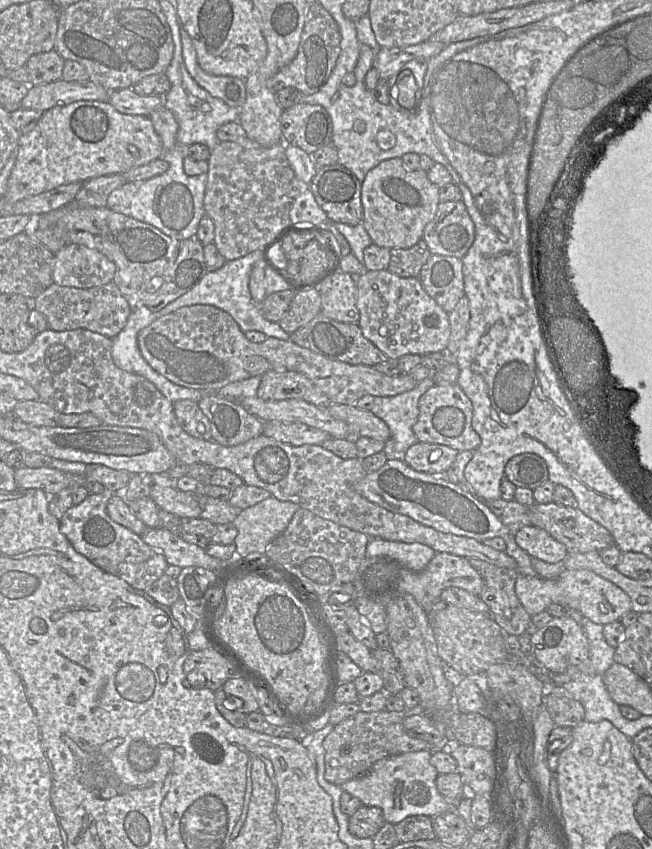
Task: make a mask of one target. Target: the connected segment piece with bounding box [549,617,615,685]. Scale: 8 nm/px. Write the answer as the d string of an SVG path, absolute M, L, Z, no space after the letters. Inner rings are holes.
M586 617L582 618L582 628L589 642L589 656L577 667L570 667L561 674L550 674L550 683L563 685L578 675L603 675L614 663L615 648L603 636L603 626Z

